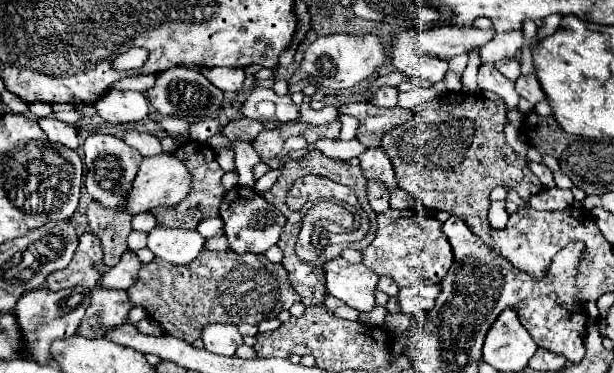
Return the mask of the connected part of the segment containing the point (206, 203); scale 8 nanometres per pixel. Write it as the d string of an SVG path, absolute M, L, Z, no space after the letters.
M187 142L187 144L181 144L177 150L175 150L175 156L179 156L185 166L191 170L193 174L193 186L191 186L191 192L187 194L185 200L181 200L177 206L171 206L171 208L155 208L151 210L159 224L161 226L171 226L171 228L183 228L183 230L195 230L197 224L201 220L207 220L207 218L217 218L219 216L219 204L225 196L225 188L221 184L221 176L223 176L223 168L217 164L215 160L215 150L209 148L207 144L201 144L201 142Z

